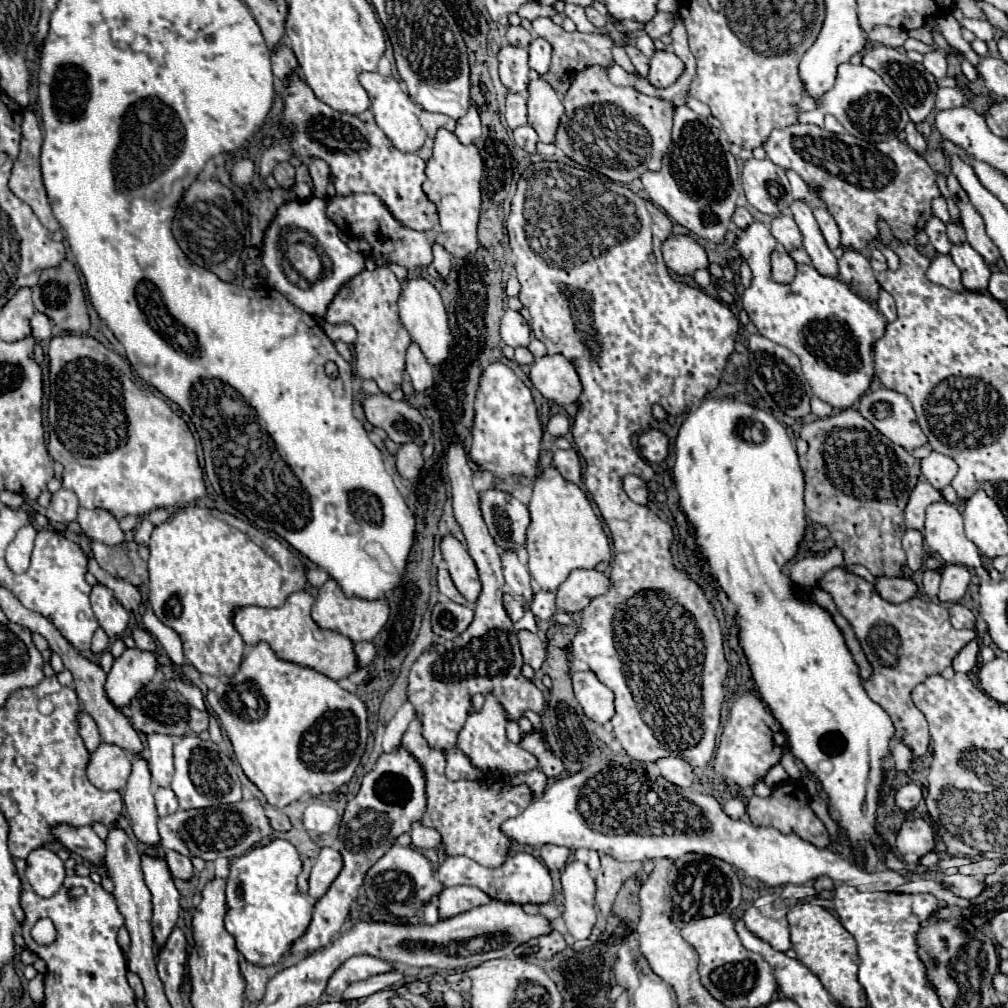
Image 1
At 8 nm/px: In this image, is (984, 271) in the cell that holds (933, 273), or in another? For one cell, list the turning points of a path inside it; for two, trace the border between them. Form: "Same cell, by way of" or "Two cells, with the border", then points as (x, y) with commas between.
Two cells, with the border (949, 255), (961, 272), (961, 281), (966, 292)

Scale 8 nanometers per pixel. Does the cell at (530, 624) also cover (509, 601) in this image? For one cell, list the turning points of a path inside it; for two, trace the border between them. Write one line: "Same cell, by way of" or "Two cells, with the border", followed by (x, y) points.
Two cells, with the border (513, 624), (518, 622), (518, 620), (520, 620), (520, 618), (524, 616), (526, 608)

